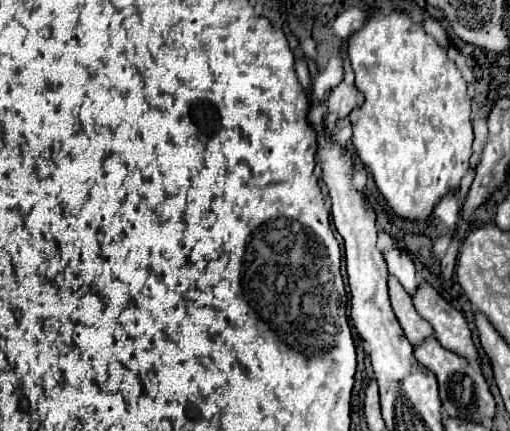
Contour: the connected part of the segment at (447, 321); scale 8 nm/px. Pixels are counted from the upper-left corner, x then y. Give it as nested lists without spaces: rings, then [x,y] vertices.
[[[421,284],[413,296],[413,304],[421,318],[425,318],[433,330],[439,344],[471,362],[481,362],[477,346],[473,344],[471,330],[465,316],[453,308],[433,286]]]

